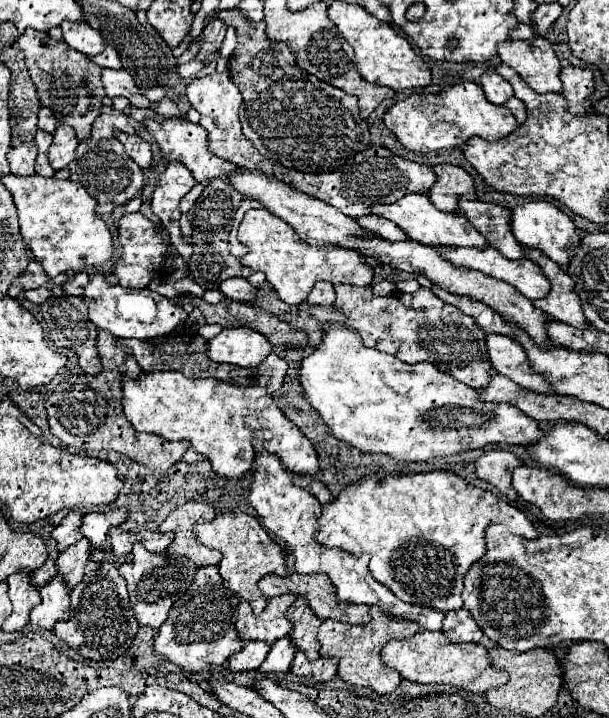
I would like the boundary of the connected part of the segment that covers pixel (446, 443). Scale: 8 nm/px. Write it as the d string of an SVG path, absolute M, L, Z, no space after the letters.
M328 322L326 330L322 332L320 344L312 350L310 356L302 358L300 382L306 400L314 410L318 410L332 434L338 440L356 446L364 454L386 454L404 462L420 462L458 454L470 448L482 448L486 444L526 446L542 434L538 424L518 408L510 404L492 404L478 400L476 390L454 380L450 374L440 372L430 362L406 364L392 354L368 348L362 344L360 334L354 328L348 328L340 322Z

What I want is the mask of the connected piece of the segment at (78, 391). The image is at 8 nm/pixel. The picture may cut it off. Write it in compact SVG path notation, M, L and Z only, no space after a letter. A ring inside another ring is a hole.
M116 354L116 356L102 356L102 372L96 376L70 374L64 382L60 382L56 386L56 390L46 400L50 432L56 438L60 438L66 446L76 448L76 450L114 450L114 452L128 456L130 460L134 460L138 464L144 464L146 468L168 470L172 464L176 464L184 456L184 452L190 448L190 442L188 440L168 442L168 440L162 440L158 435L136 432L132 428L132 424L128 422L128 418L124 416L124 410L122 410L122 378L124 376L134 378L134 376L140 376L140 372L142 372L140 366L136 366L136 360L130 354Z

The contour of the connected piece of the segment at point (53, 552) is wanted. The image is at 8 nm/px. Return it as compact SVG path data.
M48 540L46 544L48 544L48 558L46 558L46 562L38 570L32 572L32 584L36 588L42 588L50 578L54 578L58 574L56 564L54 564L56 558L58 558L58 554L60 554L58 548L56 548L56 542L54 540Z

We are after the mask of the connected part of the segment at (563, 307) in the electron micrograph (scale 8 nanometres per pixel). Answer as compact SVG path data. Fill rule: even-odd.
M524 246L524 256L528 260L536 262L542 268L544 276L552 284L550 292L544 298L534 300L534 306L540 308L544 314L548 314L554 320L566 322L566 324L570 324L574 328L586 328L588 322L586 322L584 314L582 314L580 298L578 298L578 294L574 290L572 278L556 262L546 258L540 250Z

